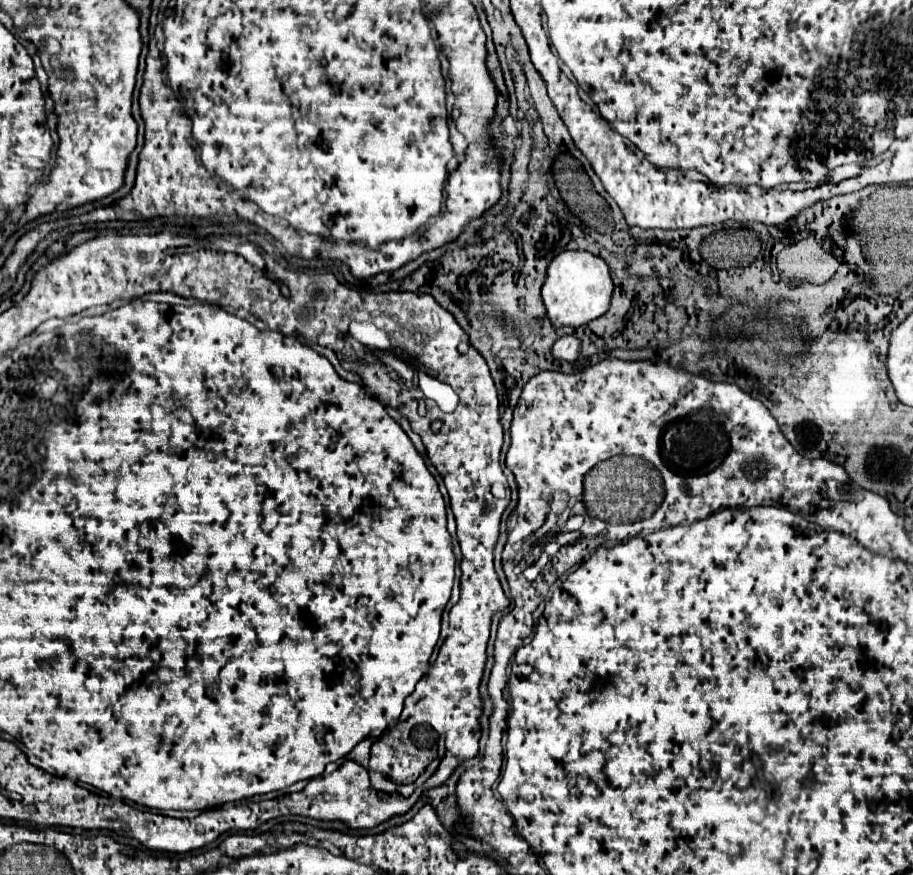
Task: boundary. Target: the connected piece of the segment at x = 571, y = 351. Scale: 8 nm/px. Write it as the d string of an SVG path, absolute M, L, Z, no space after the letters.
M566 334L562 338L558 338L552 346L552 354L558 360L566 360L566 362L576 362L578 354L580 354L580 340L574 334Z

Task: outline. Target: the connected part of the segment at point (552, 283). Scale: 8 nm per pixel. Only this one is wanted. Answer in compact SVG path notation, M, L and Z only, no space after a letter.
M564 250L548 266L548 276L542 286L542 300L546 304L552 324L558 326L584 326L606 314L612 298L612 278L608 264L590 252Z

